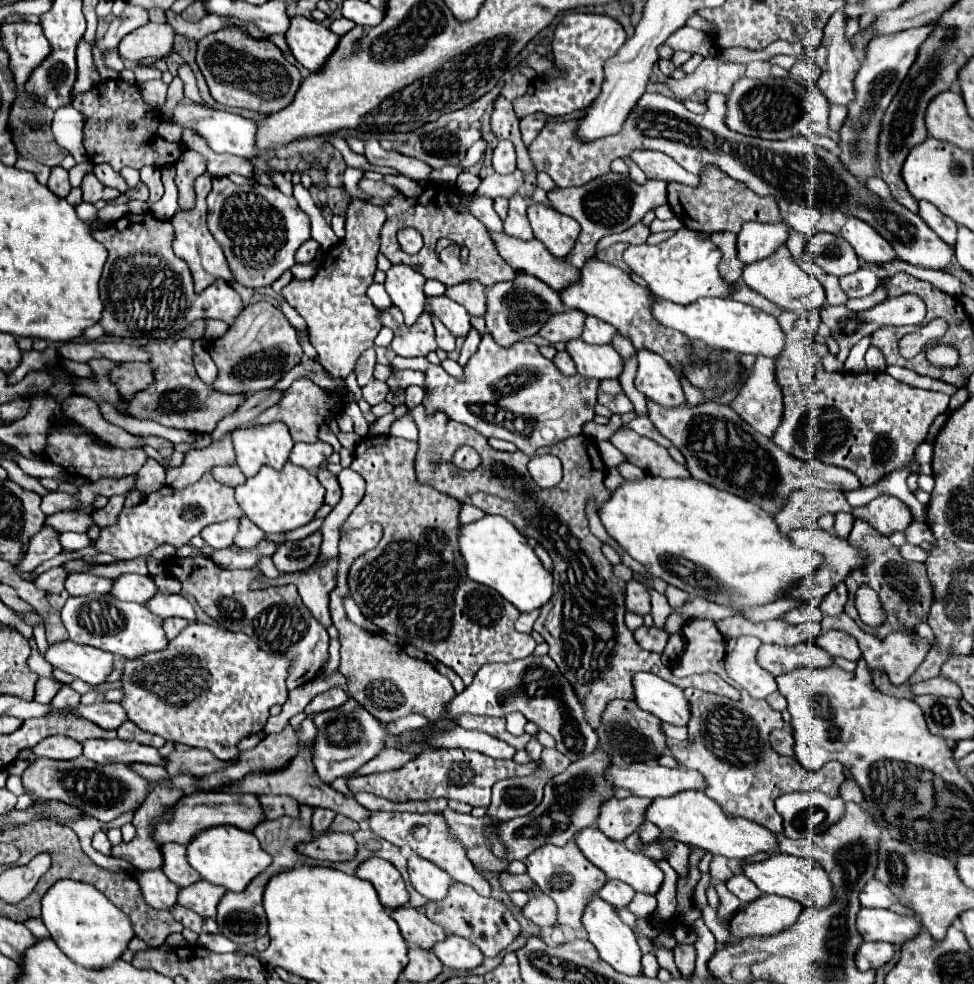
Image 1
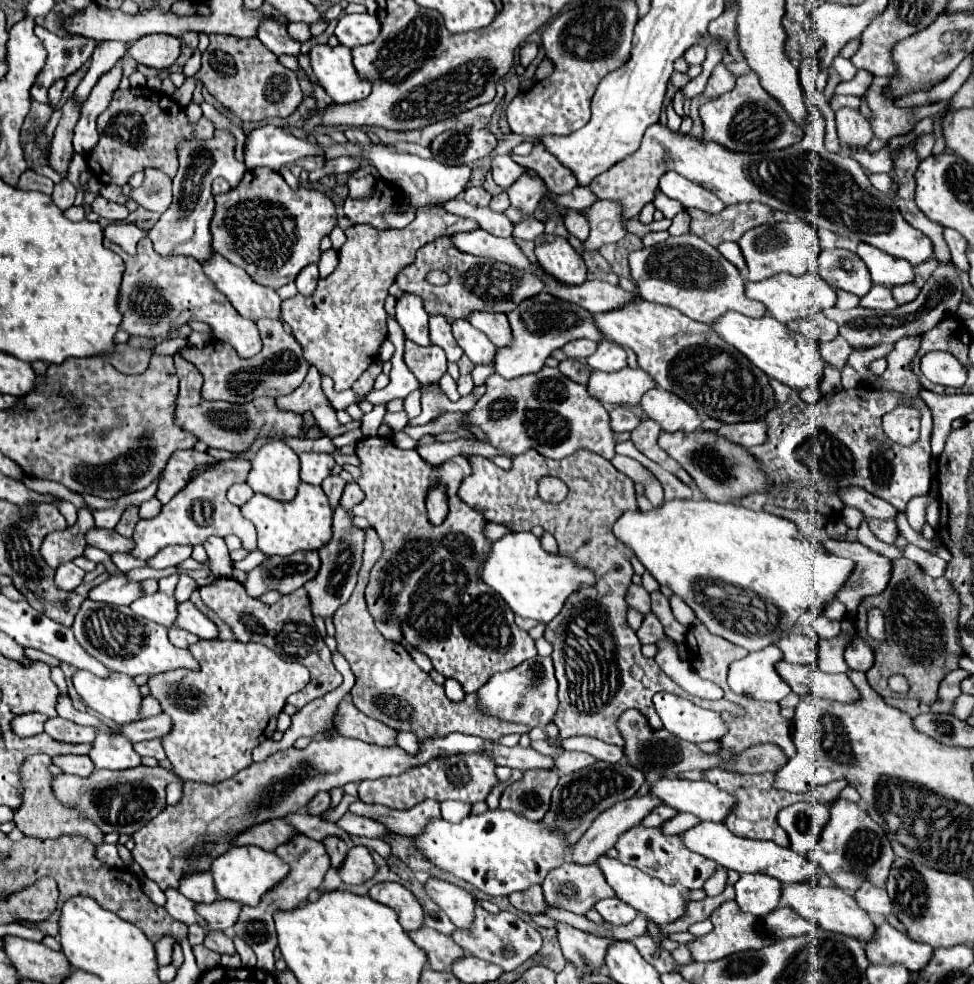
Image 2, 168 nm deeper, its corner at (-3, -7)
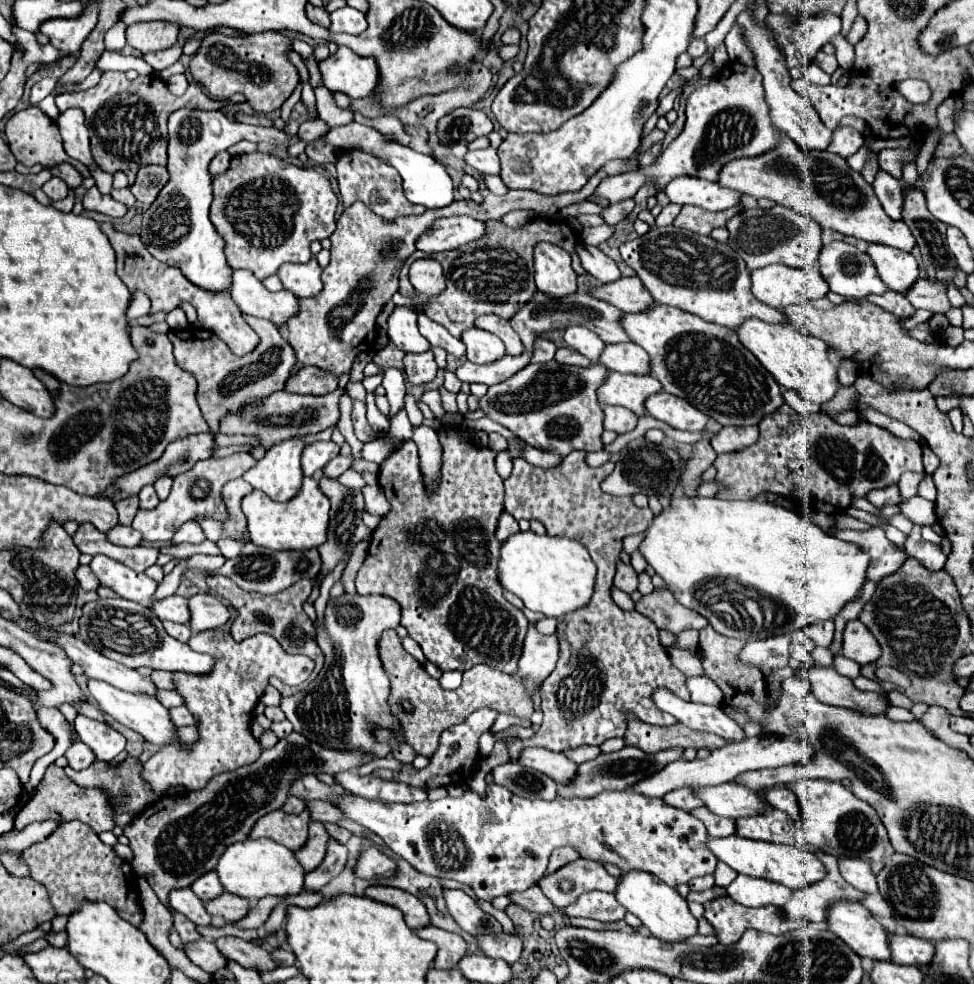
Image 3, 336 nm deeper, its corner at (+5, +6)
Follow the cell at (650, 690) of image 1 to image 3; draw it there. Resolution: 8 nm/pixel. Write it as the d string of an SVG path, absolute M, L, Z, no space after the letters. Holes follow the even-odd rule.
M656 689L654 701L662 711L674 715L680 723L684 723L690 729L714 733L730 743L740 743L746 739L742 727L732 717L728 717L722 711L722 707L684 701L668 689Z

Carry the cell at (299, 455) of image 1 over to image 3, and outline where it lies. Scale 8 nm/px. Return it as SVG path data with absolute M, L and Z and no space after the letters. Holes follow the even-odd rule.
M318 441L318 443L306 445L304 453L302 453L304 475L314 477L318 471L322 471L328 465L328 461L338 457L338 453L340 453L340 447L336 443L332 443L332 441L328 441L328 443Z

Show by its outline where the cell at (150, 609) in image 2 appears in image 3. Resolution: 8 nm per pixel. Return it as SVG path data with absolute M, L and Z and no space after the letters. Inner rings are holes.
M172 595L168 599L162 599L162 601L156 601L154 603L154 613L164 621L176 621L176 623L184 623L188 625L190 623L190 609L188 609L188 601L184 597L178 597L178 595Z

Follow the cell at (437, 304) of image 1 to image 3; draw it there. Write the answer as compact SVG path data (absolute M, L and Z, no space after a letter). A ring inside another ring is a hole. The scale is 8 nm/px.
M472 327L472 329L464 331L462 341L468 349L468 353L466 353L468 361L478 363L478 365L488 365L488 363L498 361L500 357L506 355L504 343L496 335L488 333L488 331L482 331L478 327Z

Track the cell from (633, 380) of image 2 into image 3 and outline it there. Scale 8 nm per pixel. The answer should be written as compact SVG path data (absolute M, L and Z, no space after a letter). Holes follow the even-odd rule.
M616 371L608 373L606 383L598 389L598 403L600 405L622 405L636 413L636 417L644 417L644 401L652 393L660 393L662 385L652 375L638 377L638 375L622 375Z

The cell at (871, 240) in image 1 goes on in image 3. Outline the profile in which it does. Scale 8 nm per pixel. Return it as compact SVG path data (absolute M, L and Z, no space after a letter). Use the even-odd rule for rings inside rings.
M874 243L868 245L866 253L872 257L880 279L896 293L906 293L920 279L918 261L910 253Z

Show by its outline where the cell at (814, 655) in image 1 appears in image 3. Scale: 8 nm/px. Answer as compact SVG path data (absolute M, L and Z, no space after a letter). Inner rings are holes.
M812 667L810 671L798 669L798 675L812 681L812 691L820 703L852 709L862 715L886 715L888 711L884 697L856 689L852 679L842 677L832 667Z

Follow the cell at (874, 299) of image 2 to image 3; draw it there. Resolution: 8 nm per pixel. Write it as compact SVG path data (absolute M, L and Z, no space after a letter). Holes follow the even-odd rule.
M886 291L884 295L870 295L866 301L878 305L880 309L896 315L898 319L908 319L916 313L916 309L908 303L908 299L902 293L894 293L894 291Z

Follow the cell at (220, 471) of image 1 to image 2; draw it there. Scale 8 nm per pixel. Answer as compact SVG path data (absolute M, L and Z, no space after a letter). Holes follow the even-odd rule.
M244 482L244 484L234 484L234 486L228 490L228 500L230 500L232 504L236 504L236 506L246 504L252 496L254 496L254 492L252 492L252 488L250 488L246 482Z

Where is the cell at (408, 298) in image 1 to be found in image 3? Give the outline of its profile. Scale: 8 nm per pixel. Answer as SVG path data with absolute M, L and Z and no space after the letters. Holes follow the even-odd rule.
M396 307L388 319L388 337L404 353L424 353L430 343L420 335L416 313L408 307Z

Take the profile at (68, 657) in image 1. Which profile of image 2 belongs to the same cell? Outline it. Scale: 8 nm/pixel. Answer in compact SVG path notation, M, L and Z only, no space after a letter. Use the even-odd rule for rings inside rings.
M76 670L72 684L86 706L116 724L140 718L138 708L142 696L130 676L112 672L112 678L96 678L96 674L88 674L88 670Z

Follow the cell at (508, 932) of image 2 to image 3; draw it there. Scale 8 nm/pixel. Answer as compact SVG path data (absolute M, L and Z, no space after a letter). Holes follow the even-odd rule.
M518 933L514 935L480 935L476 937L478 945L482 947L482 953L492 959L504 959L506 963L516 963L522 953L522 937Z

